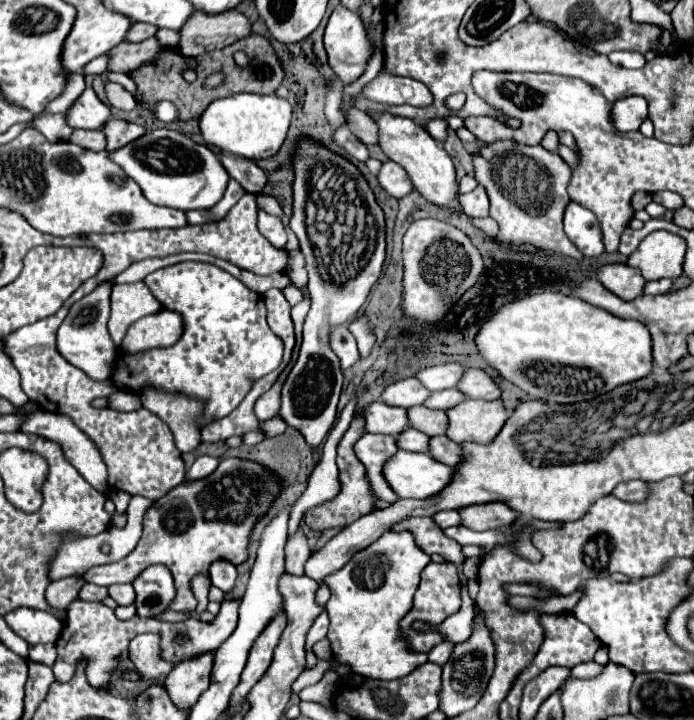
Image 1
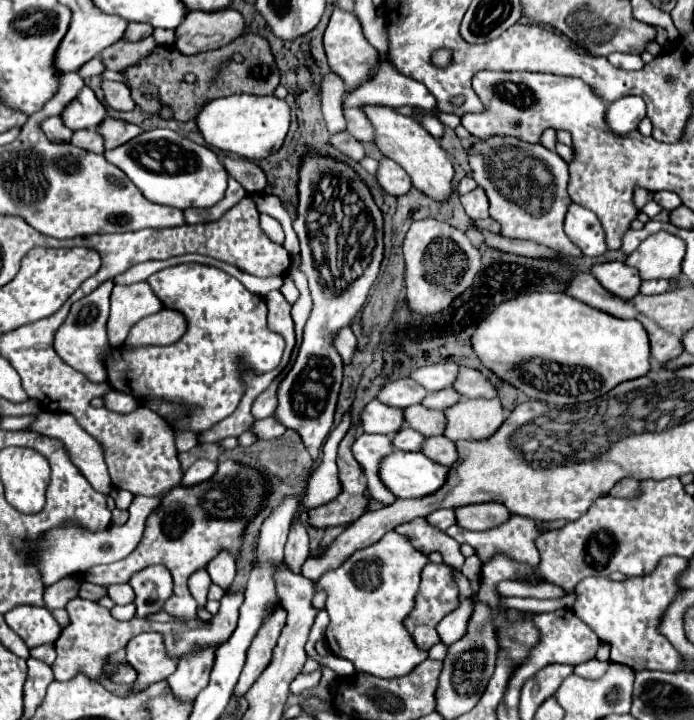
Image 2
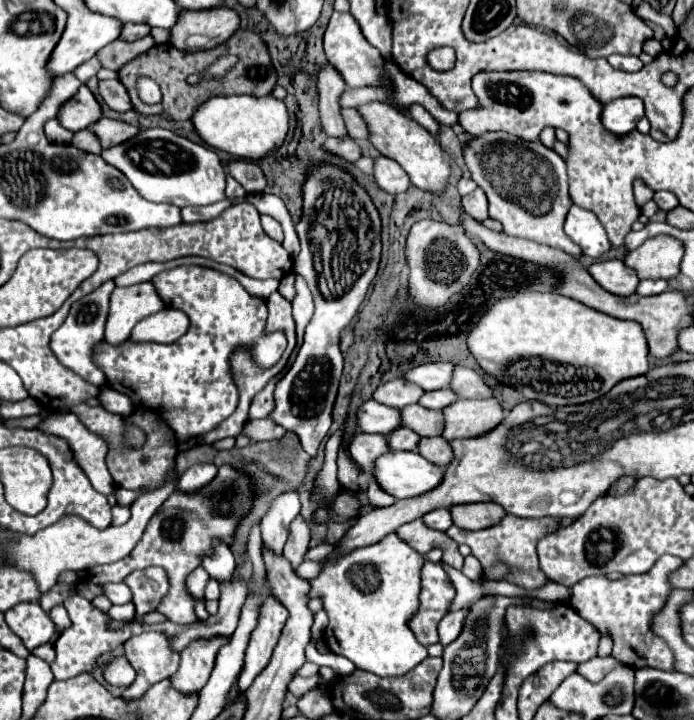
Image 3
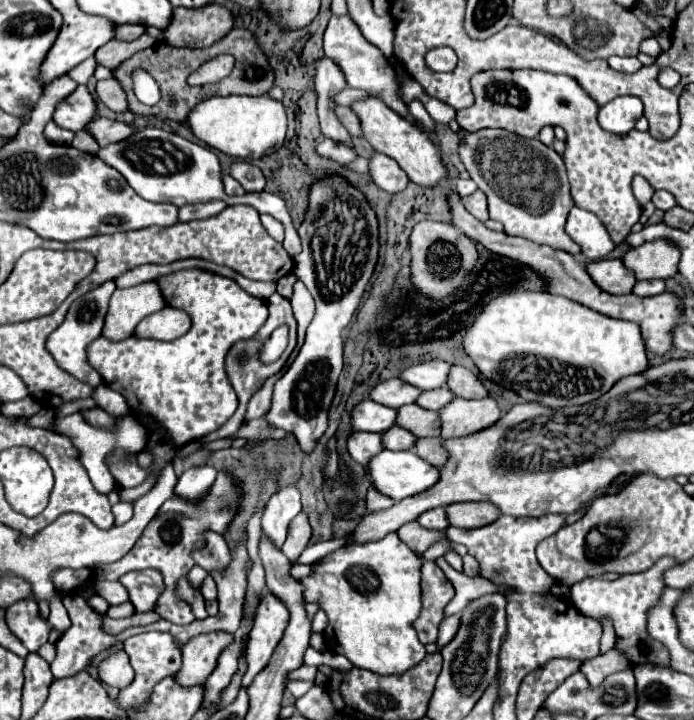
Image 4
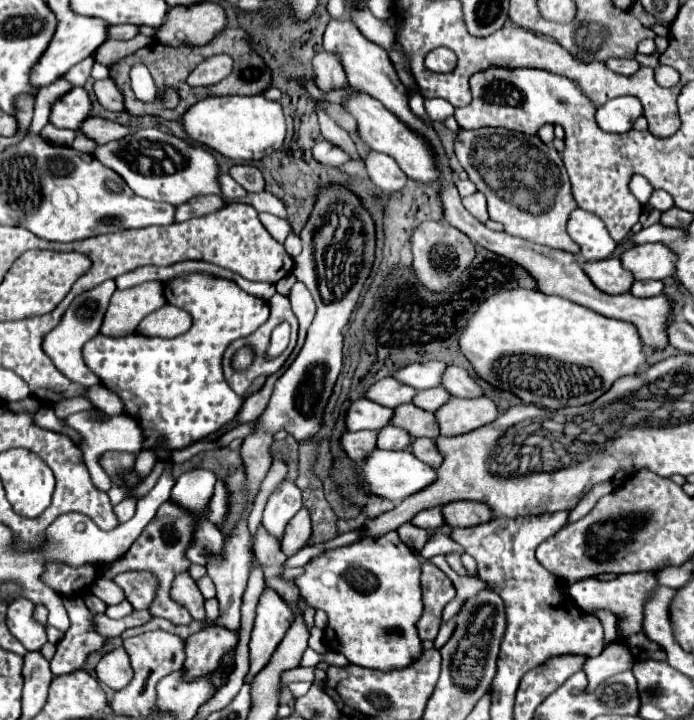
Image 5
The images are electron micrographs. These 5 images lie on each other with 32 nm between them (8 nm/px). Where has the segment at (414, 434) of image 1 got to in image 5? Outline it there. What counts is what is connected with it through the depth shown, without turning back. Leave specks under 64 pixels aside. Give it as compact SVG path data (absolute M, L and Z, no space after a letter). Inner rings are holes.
M384 426L384 430L378 430L376 438L376 446L382 450L406 450L410 442L412 442L410 434L396 426Z

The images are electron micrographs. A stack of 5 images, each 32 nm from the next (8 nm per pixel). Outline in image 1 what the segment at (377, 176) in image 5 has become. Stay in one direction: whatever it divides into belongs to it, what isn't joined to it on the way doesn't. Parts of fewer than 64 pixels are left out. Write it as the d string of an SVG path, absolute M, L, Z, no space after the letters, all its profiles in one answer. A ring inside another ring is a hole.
M392 160L382 162L382 168L378 172L378 182L394 198L402 198L412 192L412 182L410 182L408 174L404 172L402 166L398 166Z

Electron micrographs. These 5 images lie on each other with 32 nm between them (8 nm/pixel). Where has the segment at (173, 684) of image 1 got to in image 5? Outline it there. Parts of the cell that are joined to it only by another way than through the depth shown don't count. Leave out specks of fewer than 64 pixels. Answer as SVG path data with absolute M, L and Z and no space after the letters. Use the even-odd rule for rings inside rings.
M216 598L206 600L206 626L192 634L186 642L186 662L184 670L188 678L204 676L220 666L220 656L234 650L238 644L238 630L228 630L226 626L218 626L220 604Z

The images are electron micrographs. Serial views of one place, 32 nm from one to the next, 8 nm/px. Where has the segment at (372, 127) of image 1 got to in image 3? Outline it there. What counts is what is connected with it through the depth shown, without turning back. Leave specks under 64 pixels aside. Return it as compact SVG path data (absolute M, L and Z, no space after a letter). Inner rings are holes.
M340 108L340 114L344 118L344 124L346 124L350 138L368 138L368 130L364 130L366 124L356 108Z

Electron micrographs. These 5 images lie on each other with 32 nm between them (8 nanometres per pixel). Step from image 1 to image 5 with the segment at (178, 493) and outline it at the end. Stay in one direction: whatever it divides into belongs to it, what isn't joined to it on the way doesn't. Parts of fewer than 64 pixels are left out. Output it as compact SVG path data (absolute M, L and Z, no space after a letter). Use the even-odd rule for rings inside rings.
M218 480L216 482L216 488L214 488L214 496L210 500L210 520L220 526L220 522L224 520L224 514L226 514L226 488L224 484ZM164 502L160 506L160 510L156 512L156 518L152 518L152 522L144 528L144 534L140 534L140 538L132 544L132 550L128 550L128 554L124 554L124 558L118 558L116 562L109 563L108 566L102 566L100 574L111 580L116 575L128 572L128 570L152 572L158 580L158 588L156 588L156 598L152 600L152 606L148 608L148 612L152 616L166 618L174 624L192 622L190 614L184 608L180 608L176 602L170 600L170 584L172 584L174 576L182 570L188 570L188 566L190 566L190 560L184 558L184 548L192 540L192 528L194 528L194 518L188 512L184 512L182 508L178 508L172 502Z

